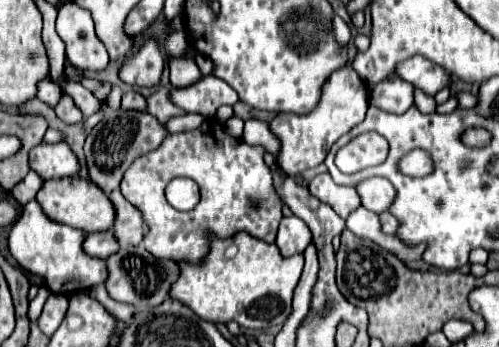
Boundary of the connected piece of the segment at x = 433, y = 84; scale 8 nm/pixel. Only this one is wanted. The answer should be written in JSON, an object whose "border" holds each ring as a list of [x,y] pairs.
{"border":[[[420,55],[400,61],[394,67],[394,71],[388,75],[388,79],[390,81],[396,81],[396,79],[408,81],[414,87],[426,91],[428,95],[434,95],[436,91],[440,91],[442,87],[446,87],[452,81],[452,77],[448,73],[444,73],[444,69],[440,69],[438,65],[432,65],[432,61],[428,61]]]}

